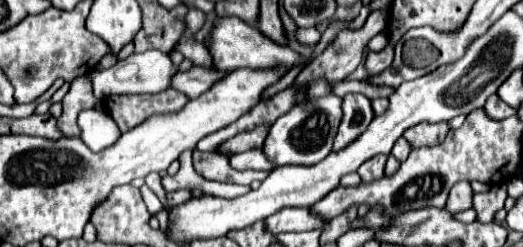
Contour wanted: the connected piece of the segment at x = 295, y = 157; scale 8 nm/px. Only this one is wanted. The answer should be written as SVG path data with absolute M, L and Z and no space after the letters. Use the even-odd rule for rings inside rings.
M329 93L325 97L295 105L289 113L279 117L271 125L271 131L263 147L265 155L271 161L283 165L315 165L321 159L325 159L331 153L333 137L337 135L337 125L341 123L341 101L343 97Z

